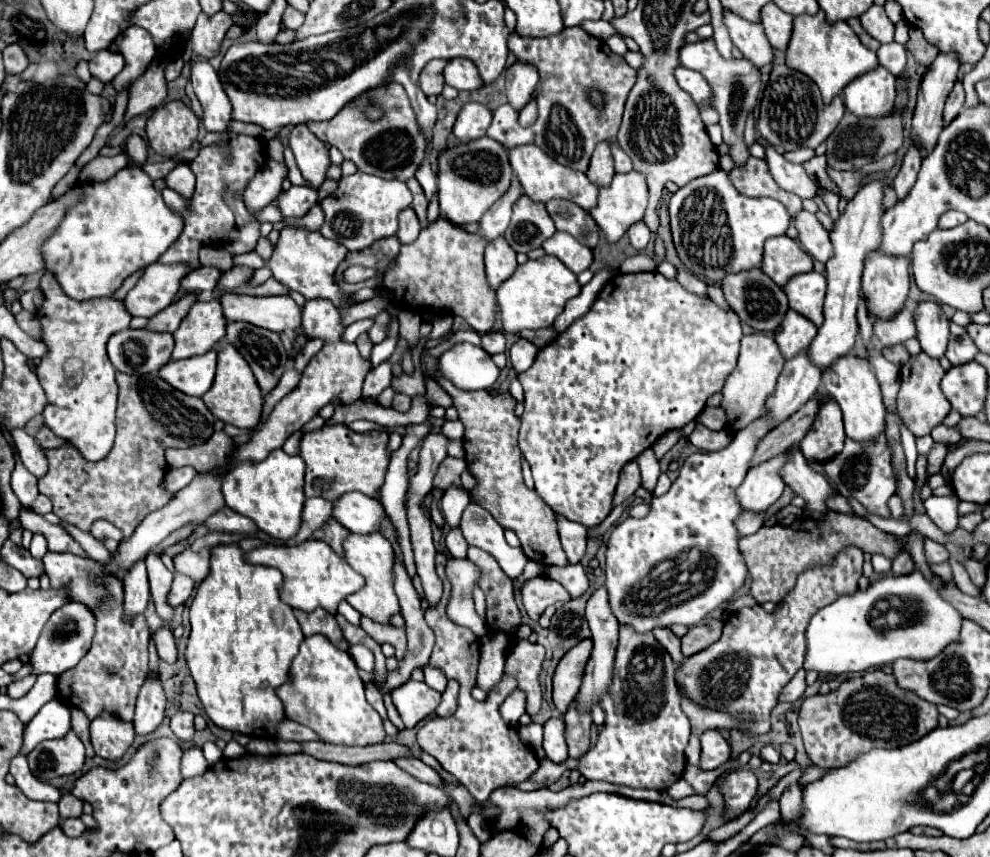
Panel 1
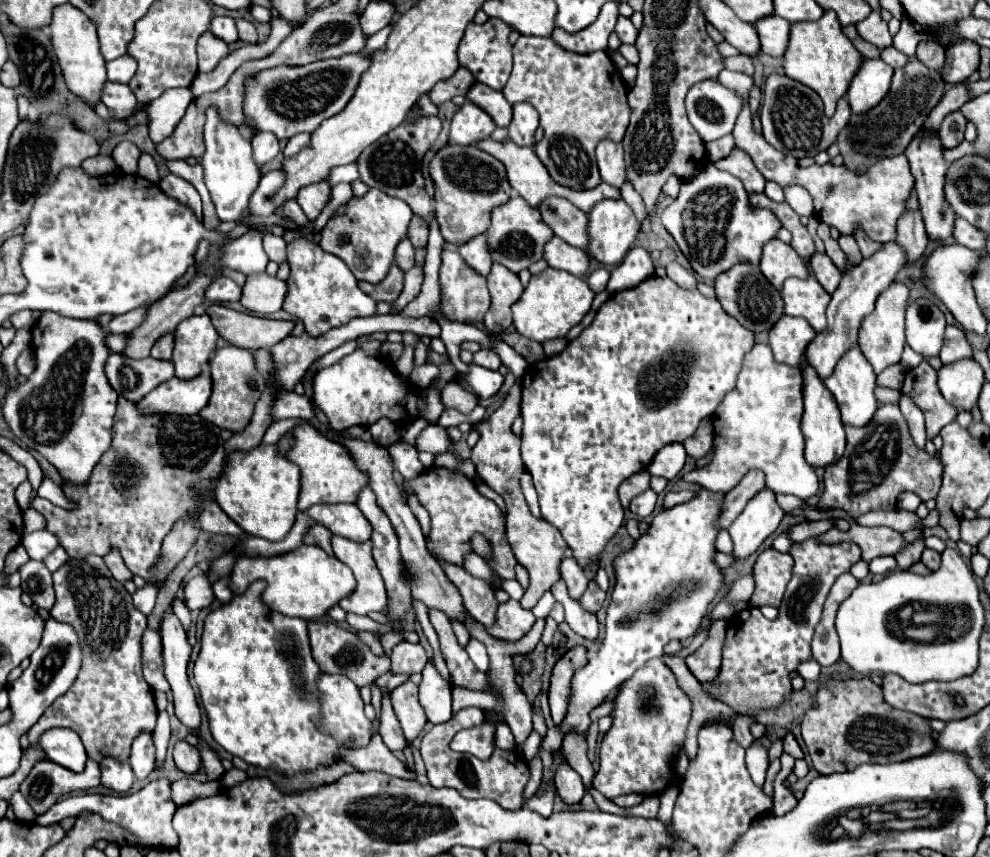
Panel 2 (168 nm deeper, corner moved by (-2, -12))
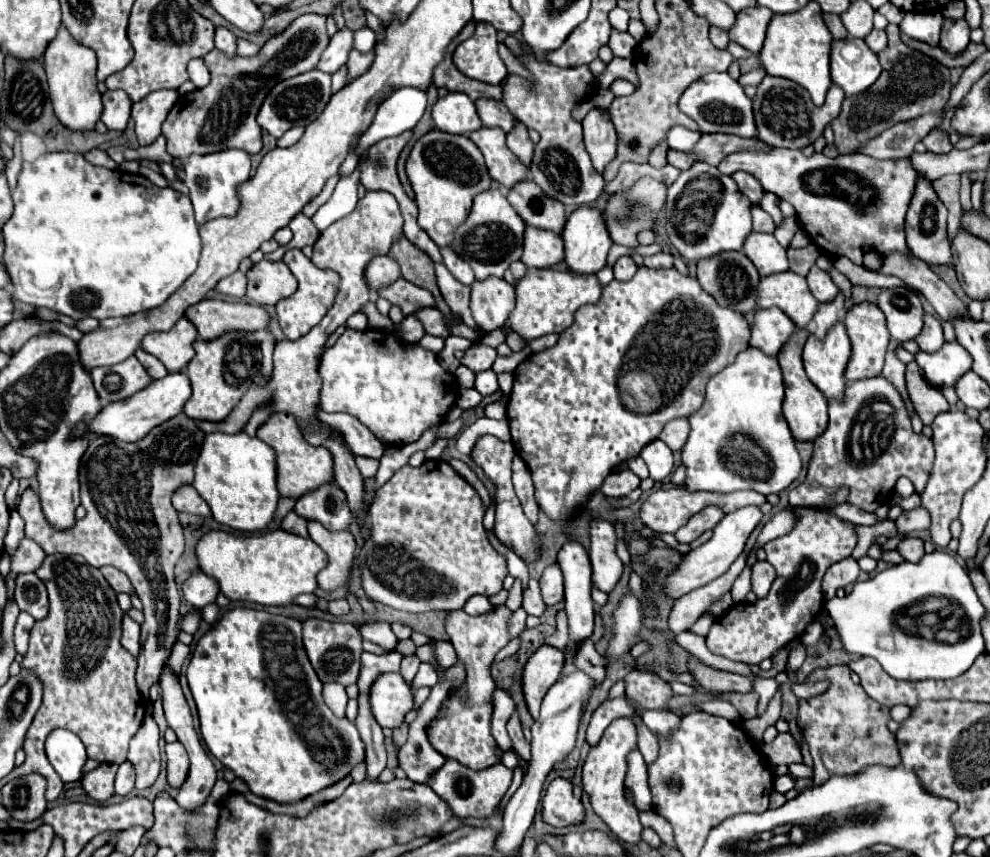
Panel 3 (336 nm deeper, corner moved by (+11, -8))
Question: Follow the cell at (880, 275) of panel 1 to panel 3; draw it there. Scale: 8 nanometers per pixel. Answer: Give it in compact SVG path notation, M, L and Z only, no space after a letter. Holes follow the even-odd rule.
M873 302L855 304L847 312L843 324L847 328L847 334L849 334L851 346L853 346L853 356L851 356L849 366L845 370L847 380L849 382L855 382L855 380L879 376L881 370L883 370L883 364L885 364L885 354L887 354L889 342L891 342L891 336L889 336L887 324L885 324L885 314L881 312L881 308L877 308L877 304L873 304Z

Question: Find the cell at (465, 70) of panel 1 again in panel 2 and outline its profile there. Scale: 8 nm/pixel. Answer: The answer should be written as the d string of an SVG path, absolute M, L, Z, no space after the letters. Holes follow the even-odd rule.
M476 82L466 94L466 98L478 104L482 110L486 110L496 122L496 126L506 128L512 122L512 104L502 96L502 92Z

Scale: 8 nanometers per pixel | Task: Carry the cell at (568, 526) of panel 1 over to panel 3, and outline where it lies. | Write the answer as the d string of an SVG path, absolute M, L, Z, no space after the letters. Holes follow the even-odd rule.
M551 564L545 568L539 584L541 584L541 594L547 606L559 604L563 600L563 574L557 564Z

